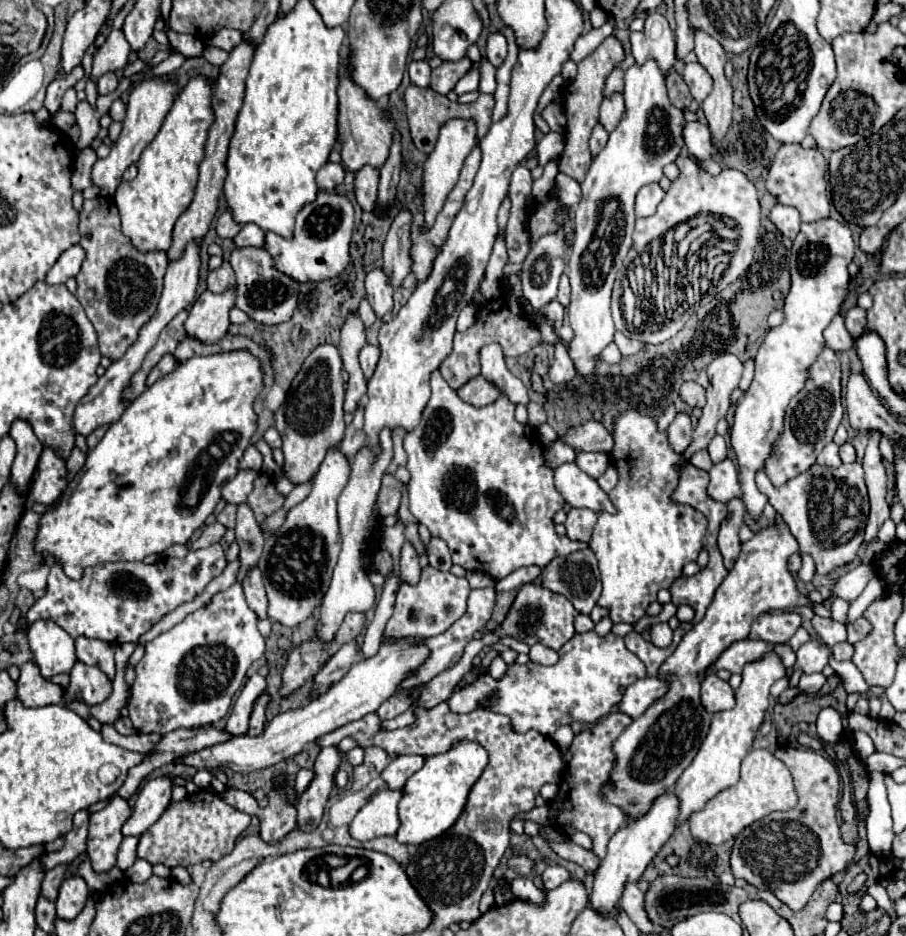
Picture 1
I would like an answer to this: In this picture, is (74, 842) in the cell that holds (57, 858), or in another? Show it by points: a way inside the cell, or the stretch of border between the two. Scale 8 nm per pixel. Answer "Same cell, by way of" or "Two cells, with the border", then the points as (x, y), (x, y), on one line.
Same cell, by way of (68, 851)

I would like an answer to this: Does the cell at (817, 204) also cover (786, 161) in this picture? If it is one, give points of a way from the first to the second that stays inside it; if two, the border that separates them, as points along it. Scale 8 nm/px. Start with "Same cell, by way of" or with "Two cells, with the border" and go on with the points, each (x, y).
Same cell, by way of (800, 175)

